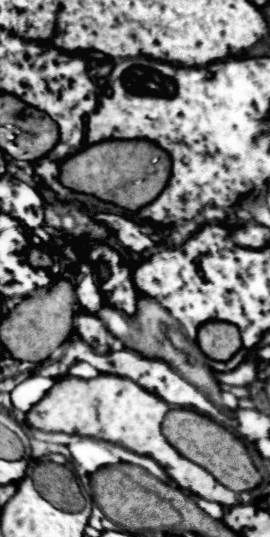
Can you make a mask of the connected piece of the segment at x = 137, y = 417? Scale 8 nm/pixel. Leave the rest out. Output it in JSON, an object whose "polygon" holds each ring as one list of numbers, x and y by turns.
{"polygon":[[98,374,96,378,90,380,82,380,76,376,62,376,44,394,44,398,26,412,26,424,44,432,80,434,118,444,130,452,144,454,156,460,182,490,190,490,192,494,198,494,200,498,218,502,222,506,240,504,236,492,228,490,202,466,186,460,174,448,170,448,170,444,160,432,160,424,168,410,170,404,166,404,158,396,146,392,136,382,122,376]]}

